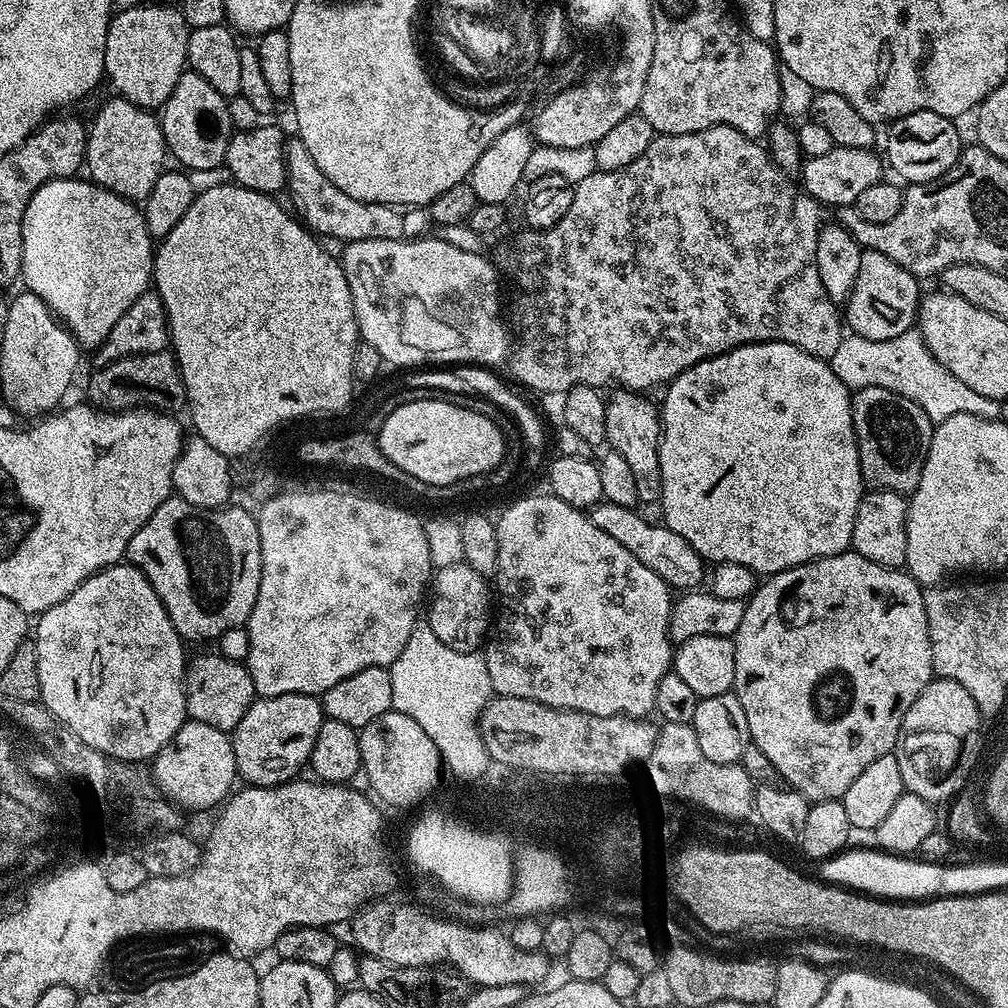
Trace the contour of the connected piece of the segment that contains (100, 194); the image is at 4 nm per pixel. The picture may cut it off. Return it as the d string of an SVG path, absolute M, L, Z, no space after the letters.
M80 179L51 180L41 186L30 198L30 202L26 206L26 214L24 215L22 281L24 280L23 287L37 295L49 307L56 319L75 336L79 345L85 349L92 347L92 349L95 349L103 344L105 338L110 334L110 330L114 330L114 322L118 322L118 318L122 318L122 314L126 314L126 310L130 310L130 306L134 306L134 302L138 302L138 298L143 292L149 291L150 285L154 280L154 237L148 233L143 211L133 201L123 200L118 194L101 188L98 184L93 184L91 179Z

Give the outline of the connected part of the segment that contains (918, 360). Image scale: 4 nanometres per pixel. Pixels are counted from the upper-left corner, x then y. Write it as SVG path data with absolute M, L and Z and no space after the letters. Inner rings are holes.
M909 330L898 334L898 338L890 338L882 342L867 340L852 334L841 339L838 350L830 361L834 374L850 390L866 386L882 386L886 390L894 390L910 402L922 406L926 414L939 422L954 414L966 414L996 418L1000 416L1000 404L990 398L982 398L982 394L974 394L966 382L958 382L934 354L925 346L919 331Z

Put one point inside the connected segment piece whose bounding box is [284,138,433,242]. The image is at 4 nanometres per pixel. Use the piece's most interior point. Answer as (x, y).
(327, 211)

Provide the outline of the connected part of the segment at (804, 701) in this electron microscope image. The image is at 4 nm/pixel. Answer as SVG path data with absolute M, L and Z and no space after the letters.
M851 550L799 564L765 580L768 581L765 584L763 581L751 596L755 600L768 600L770 610L786 594L794 594L798 608L800 598L804 602L804 628L798 628L796 666L788 670L796 674L746 676L744 666L736 664L734 695L744 707L751 743L768 755L789 789L800 792L809 802L840 800L850 790L850 782L870 762L895 749L906 710L914 706L914 698L934 678L924 588L907 571L878 566L878 562L870 562L870 558L862 558Z

